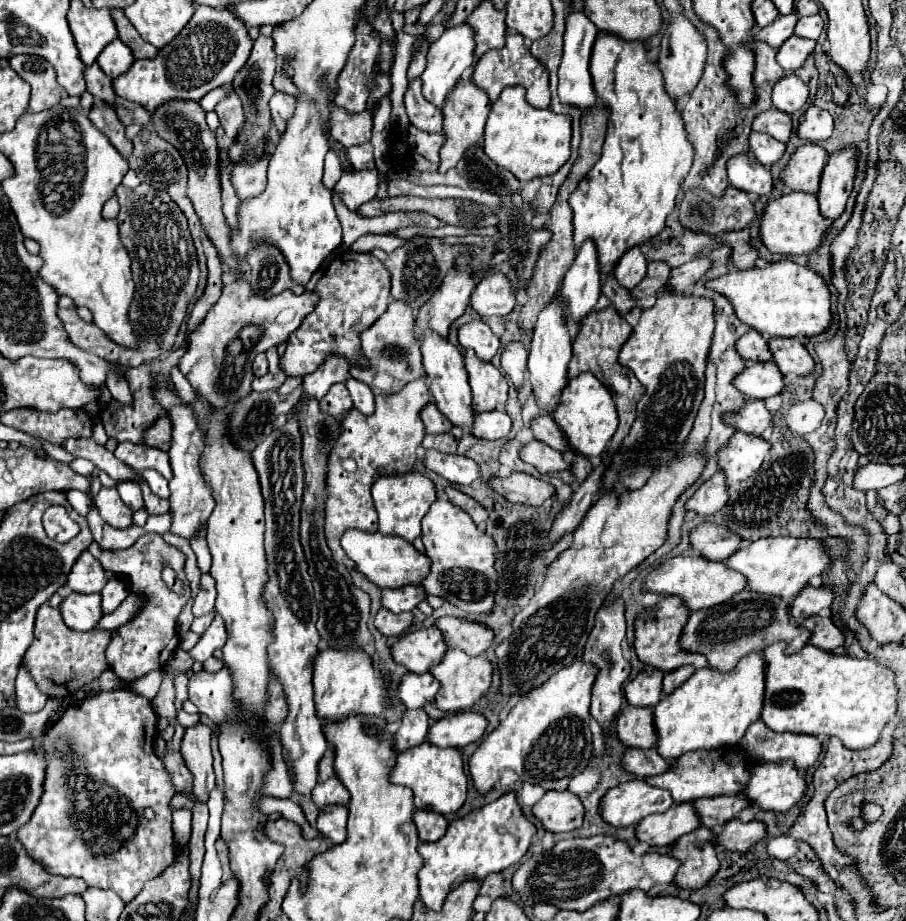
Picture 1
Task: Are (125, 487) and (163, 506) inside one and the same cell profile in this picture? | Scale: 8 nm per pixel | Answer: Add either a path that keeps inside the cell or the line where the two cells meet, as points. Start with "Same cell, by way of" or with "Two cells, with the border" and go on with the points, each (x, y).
Two cells, with the border (136, 480), (142, 491), (143, 500), (145, 502), (145, 508)

